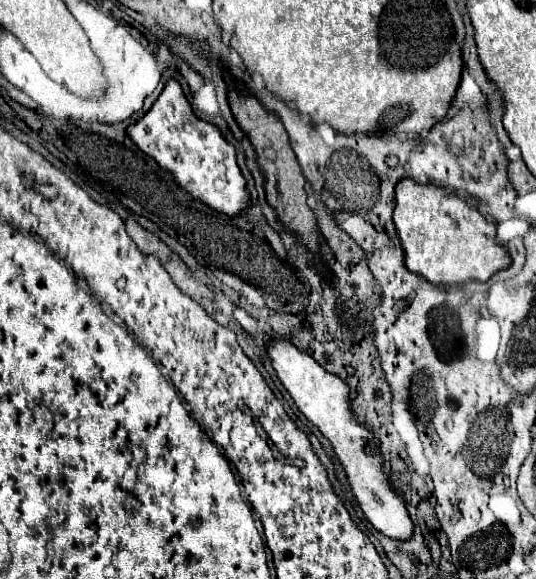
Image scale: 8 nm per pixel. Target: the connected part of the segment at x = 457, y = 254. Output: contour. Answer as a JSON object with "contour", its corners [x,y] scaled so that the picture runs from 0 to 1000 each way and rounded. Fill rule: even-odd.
{"contour":[[[752,307],[741,325],[741,356],[733,366],[733,380],[756,432],[756,456],[767,470],[778,470],[804,484],[804,491],[860,491],[871,484],[912,484],[924,470],[946,463],[953,456],[953,442],[946,439],[942,425],[927,421],[927,394],[920,383],[912,383],[886,352],[875,352],[868,342],[834,332],[830,325],[819,325],[812,318],[782,318],[767,307]]]}

